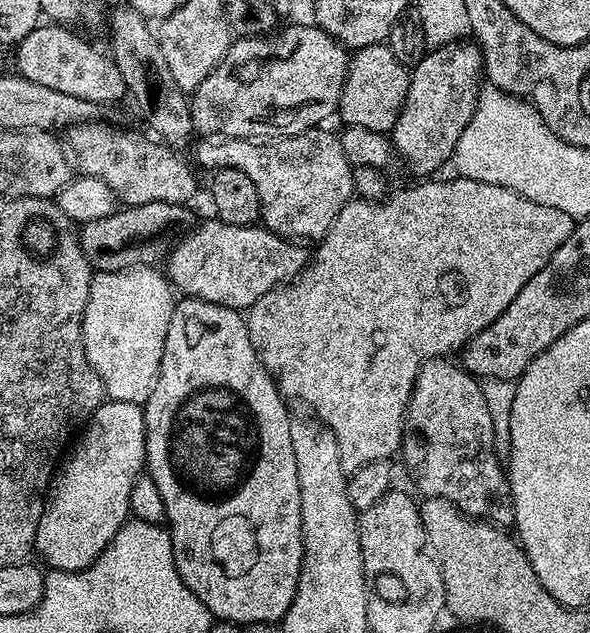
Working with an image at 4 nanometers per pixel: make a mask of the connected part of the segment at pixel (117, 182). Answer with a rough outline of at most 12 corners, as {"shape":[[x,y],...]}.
{"shape":[[101,121],[67,128],[85,175],[121,204],[191,204],[196,175],[171,147]]}

